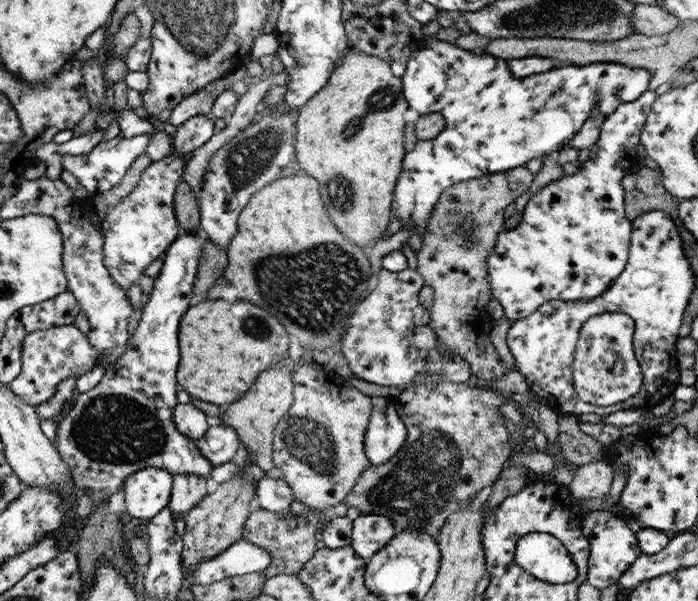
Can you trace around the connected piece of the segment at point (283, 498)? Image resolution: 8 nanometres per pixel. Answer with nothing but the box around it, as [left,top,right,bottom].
[255,476,295,513]

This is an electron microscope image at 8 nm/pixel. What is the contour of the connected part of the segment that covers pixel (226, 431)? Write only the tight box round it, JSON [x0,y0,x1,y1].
[195,422,242,465]

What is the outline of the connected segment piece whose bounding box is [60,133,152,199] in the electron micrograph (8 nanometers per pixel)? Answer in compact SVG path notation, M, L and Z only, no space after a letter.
M148 133L133 136L132 138L122 138L118 135L115 138L104 142L103 140L94 146L94 150L86 156L72 156L72 154L65 154L62 156L60 163L63 168L72 172L74 176L78 177L80 184L86 189L87 195L91 198L95 198L96 195L114 188L116 184L126 176L130 164L138 158L141 154L144 154L148 142L150 142L152 136Z

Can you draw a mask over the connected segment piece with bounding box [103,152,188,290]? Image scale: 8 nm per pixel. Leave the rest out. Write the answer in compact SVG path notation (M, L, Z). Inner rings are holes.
M173 152L162 160L152 162L132 192L118 204L108 206L103 222L103 254L108 271L120 287L127 290L131 284L138 282L148 266L163 256L168 246L179 236L180 226L173 202L176 186L183 178L182 172L187 161L188 157Z

